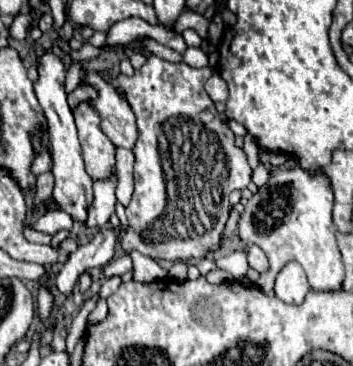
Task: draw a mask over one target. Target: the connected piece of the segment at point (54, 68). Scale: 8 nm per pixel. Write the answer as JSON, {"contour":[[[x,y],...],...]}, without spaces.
{"contour":[[[47,52],[39,60],[37,68],[39,68],[39,80],[35,82],[35,94],[37,94],[37,100],[39,100],[45,116],[47,116],[47,122],[49,122],[49,142],[51,142],[53,174],[55,174],[53,198],[61,210],[65,210],[69,216],[73,216],[73,220],[85,224],[87,210],[89,210],[91,200],[93,200],[93,190],[91,190],[91,178],[87,176],[85,166],[83,166],[83,156],[81,156],[81,146],[79,146],[79,138],[77,138],[73,112],[67,104],[67,94],[63,90],[65,68],[63,68],[63,62],[53,52]]]}

